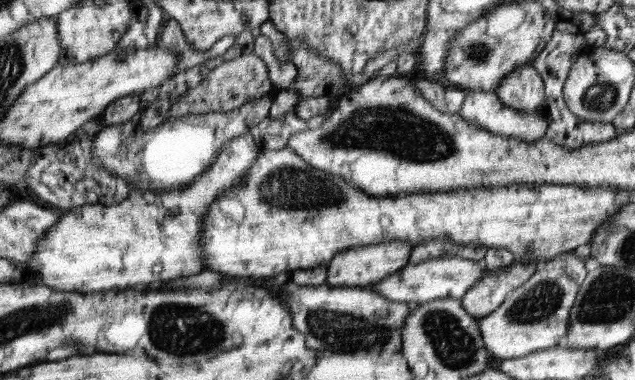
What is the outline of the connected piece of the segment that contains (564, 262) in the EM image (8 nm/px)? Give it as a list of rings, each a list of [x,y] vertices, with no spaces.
[[[576,249],[542,263],[537,273],[530,280],[507,294],[507,298],[492,314],[479,320],[484,347],[487,348],[490,358],[502,360],[520,358],[563,343],[568,333],[568,326],[570,326],[570,313],[578,295],[578,290],[585,281],[591,267],[585,264],[584,256],[584,249]]]

